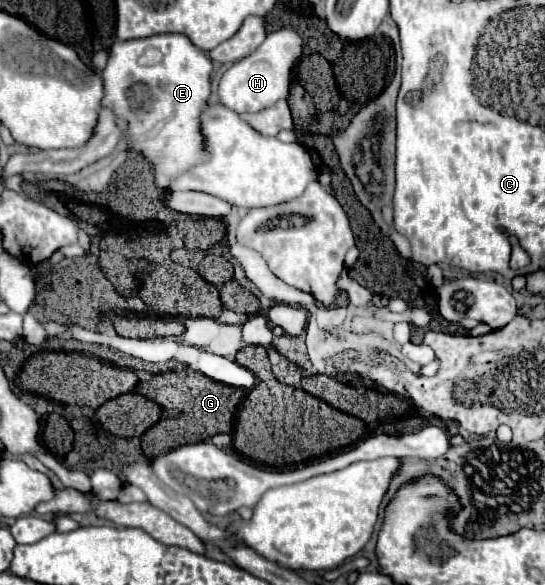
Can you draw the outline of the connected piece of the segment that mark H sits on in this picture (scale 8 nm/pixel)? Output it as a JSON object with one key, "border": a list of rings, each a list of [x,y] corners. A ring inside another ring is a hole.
{"border":[[[280,29],[268,33],[264,43],[254,53],[232,63],[224,71],[218,83],[220,101],[236,113],[258,113],[274,105],[278,99],[286,99],[290,89],[290,71],[300,57],[302,57],[302,39],[298,37],[296,31]]]}

